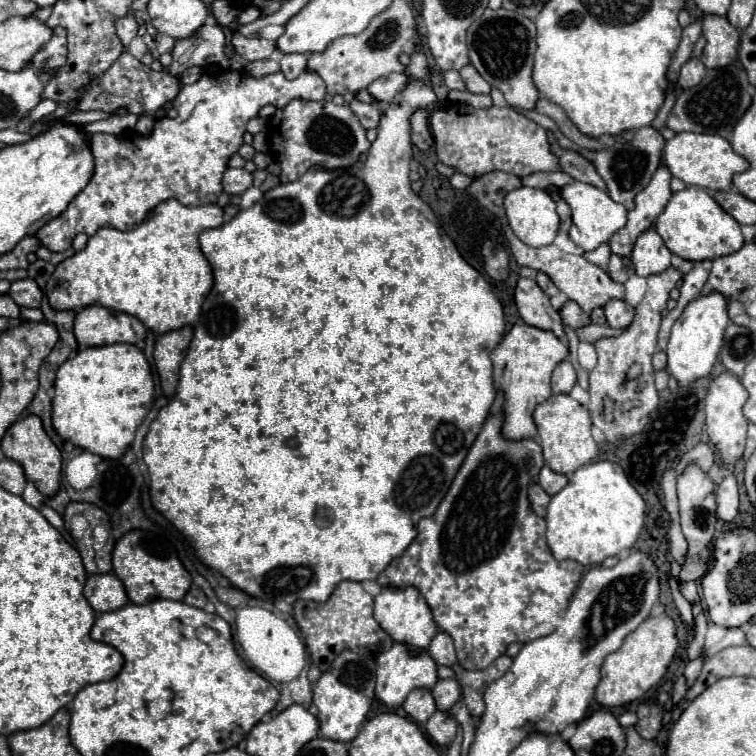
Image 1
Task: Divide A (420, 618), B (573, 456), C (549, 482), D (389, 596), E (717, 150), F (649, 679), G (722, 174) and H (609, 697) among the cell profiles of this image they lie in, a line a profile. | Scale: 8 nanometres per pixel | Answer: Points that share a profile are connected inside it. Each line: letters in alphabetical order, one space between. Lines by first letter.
A D
B
C
E G
F H

